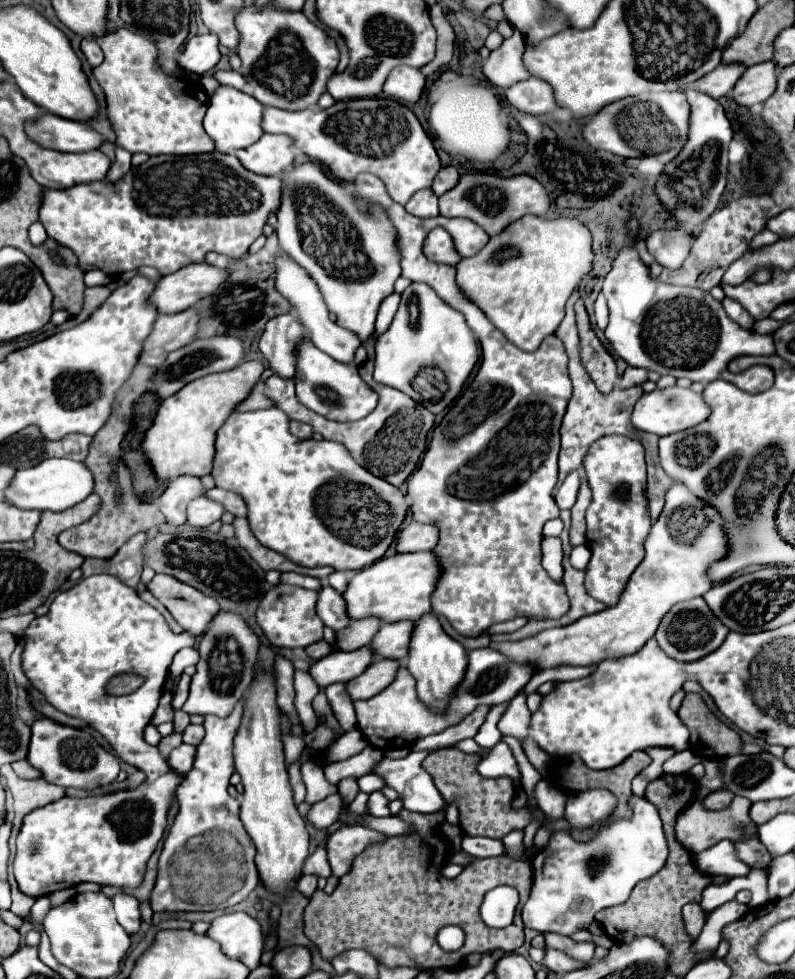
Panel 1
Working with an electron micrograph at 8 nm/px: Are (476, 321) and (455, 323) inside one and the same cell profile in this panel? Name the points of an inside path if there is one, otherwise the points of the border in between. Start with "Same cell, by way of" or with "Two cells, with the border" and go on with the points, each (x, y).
Two cells, with the border (411, 281), (421, 281), (428, 284), (437, 292), (441, 300), (444, 300), (449, 306), (463, 313), (467, 326), (476, 336), (479, 353)

